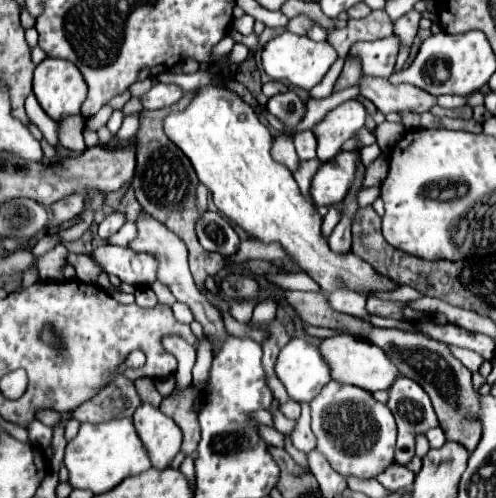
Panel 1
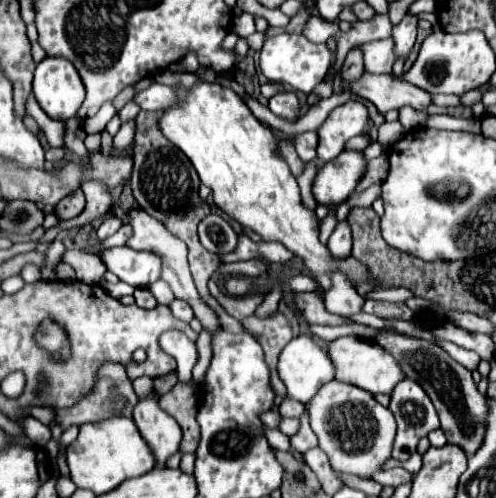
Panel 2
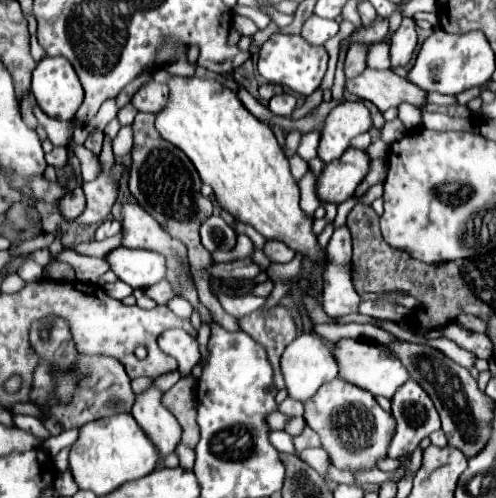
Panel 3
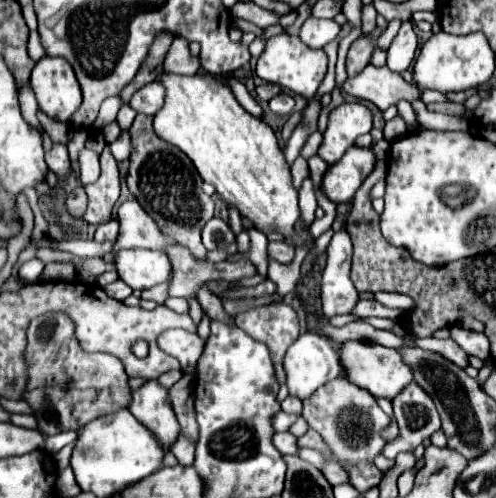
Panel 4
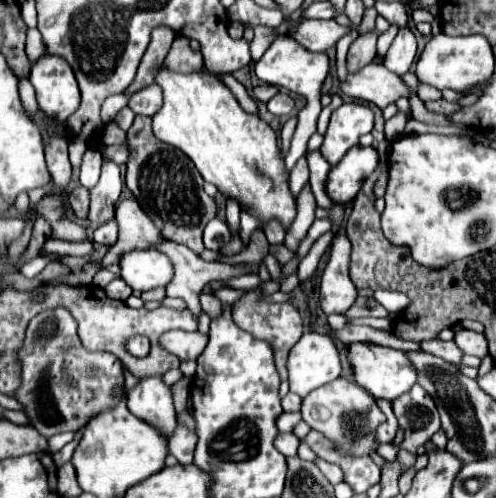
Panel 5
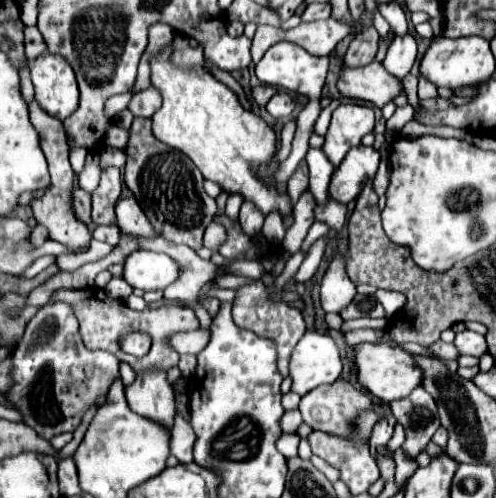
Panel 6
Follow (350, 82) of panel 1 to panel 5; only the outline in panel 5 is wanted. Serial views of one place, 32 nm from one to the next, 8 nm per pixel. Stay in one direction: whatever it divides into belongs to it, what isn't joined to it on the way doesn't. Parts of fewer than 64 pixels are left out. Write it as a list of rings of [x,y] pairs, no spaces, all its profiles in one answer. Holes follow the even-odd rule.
[[[372,30],[368,34],[360,34],[350,44],[350,50],[348,50],[348,56],[346,56],[348,70],[360,70],[366,64],[374,62],[374,58],[376,58],[376,40],[378,40],[378,32]]]

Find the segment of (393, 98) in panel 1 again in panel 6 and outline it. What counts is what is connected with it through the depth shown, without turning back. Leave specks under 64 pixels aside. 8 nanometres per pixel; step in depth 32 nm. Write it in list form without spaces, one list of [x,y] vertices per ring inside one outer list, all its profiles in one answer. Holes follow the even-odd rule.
[[[374,60],[358,68],[342,66],[336,88],[346,98],[366,100],[382,108],[386,102],[390,102],[400,92],[402,84],[394,76],[388,76],[382,64]]]

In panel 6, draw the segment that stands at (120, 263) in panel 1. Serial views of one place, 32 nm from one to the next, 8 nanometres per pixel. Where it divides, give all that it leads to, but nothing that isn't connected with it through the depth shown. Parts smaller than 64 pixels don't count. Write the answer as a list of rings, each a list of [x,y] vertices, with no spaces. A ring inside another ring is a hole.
[[[136,250],[124,262],[124,278],[132,288],[144,292],[164,290],[180,276],[180,266],[168,254]]]

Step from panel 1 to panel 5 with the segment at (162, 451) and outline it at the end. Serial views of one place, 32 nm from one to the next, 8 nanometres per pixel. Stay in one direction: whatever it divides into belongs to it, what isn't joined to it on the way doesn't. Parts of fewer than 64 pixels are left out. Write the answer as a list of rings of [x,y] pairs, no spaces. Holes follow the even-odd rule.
[[[144,376],[134,388],[126,390],[130,412],[158,426],[164,436],[172,436],[176,428],[176,412],[172,402],[172,390],[162,376]]]

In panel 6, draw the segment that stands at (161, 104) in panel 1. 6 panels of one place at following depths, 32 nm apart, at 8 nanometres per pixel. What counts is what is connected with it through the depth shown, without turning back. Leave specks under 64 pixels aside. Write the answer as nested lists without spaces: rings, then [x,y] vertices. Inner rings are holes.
[[[146,88],[142,92],[136,92],[132,96],[132,102],[128,104],[128,110],[138,118],[150,118],[160,108],[160,94],[154,92],[154,88]]]

